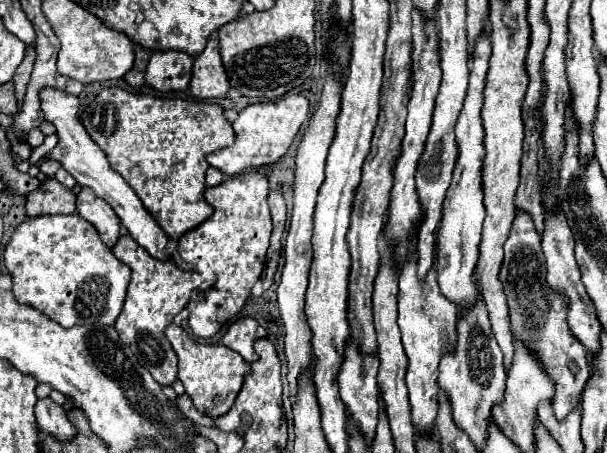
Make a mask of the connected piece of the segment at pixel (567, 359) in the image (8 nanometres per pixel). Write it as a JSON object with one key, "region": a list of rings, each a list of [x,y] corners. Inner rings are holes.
{"region":[[[517,211],[515,223],[511,227],[509,239],[505,243],[505,259],[499,271],[499,281],[503,283],[507,305],[509,305],[509,319],[511,319],[511,333],[517,341],[521,341],[533,355],[539,357],[545,373],[555,383],[555,417],[557,421],[565,419],[575,407],[581,405],[581,393],[591,377],[589,373],[589,355],[581,343],[577,343],[575,335],[569,331],[565,323],[565,299],[553,295],[547,287],[547,271],[545,259],[541,251],[539,235],[533,227],[533,221],[523,211]]]}

